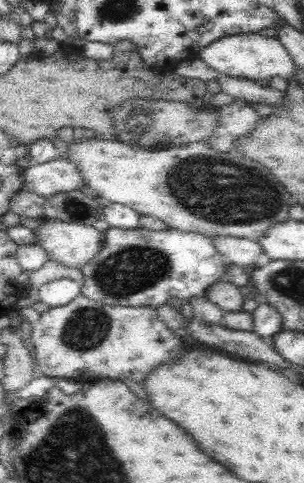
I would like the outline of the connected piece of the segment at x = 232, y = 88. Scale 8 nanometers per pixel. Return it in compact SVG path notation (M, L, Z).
M218 74L215 79L215 82L224 93L233 95L233 97L240 97L246 101L265 103L265 105L273 107L286 98L284 92L263 87L256 80L225 76L223 74Z

